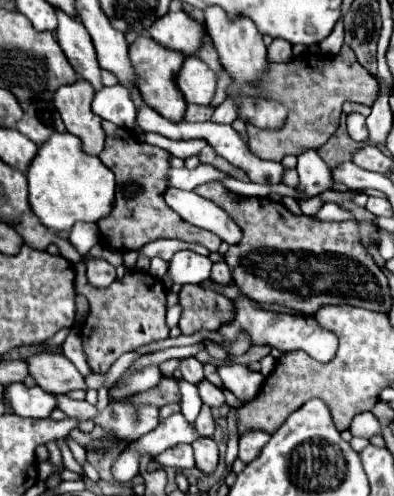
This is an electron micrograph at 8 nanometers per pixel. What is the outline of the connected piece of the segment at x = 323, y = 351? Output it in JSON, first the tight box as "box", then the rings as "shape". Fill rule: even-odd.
{"box":[217,296,337,364],"shape":[[[239,296],[239,298],[231,300],[231,302],[233,302],[233,308],[235,308],[235,318],[231,322],[221,324],[219,330],[217,330],[223,336],[225,344],[235,342],[239,334],[247,334],[249,340],[251,340],[251,346],[271,346],[271,348],[277,348],[281,352],[305,350],[311,358],[315,358],[321,364],[329,362],[335,356],[337,338],[333,336],[333,332],[321,330],[317,326],[315,318],[299,316],[299,314],[279,314],[279,312],[255,308],[253,300],[247,298],[247,296]]]}

